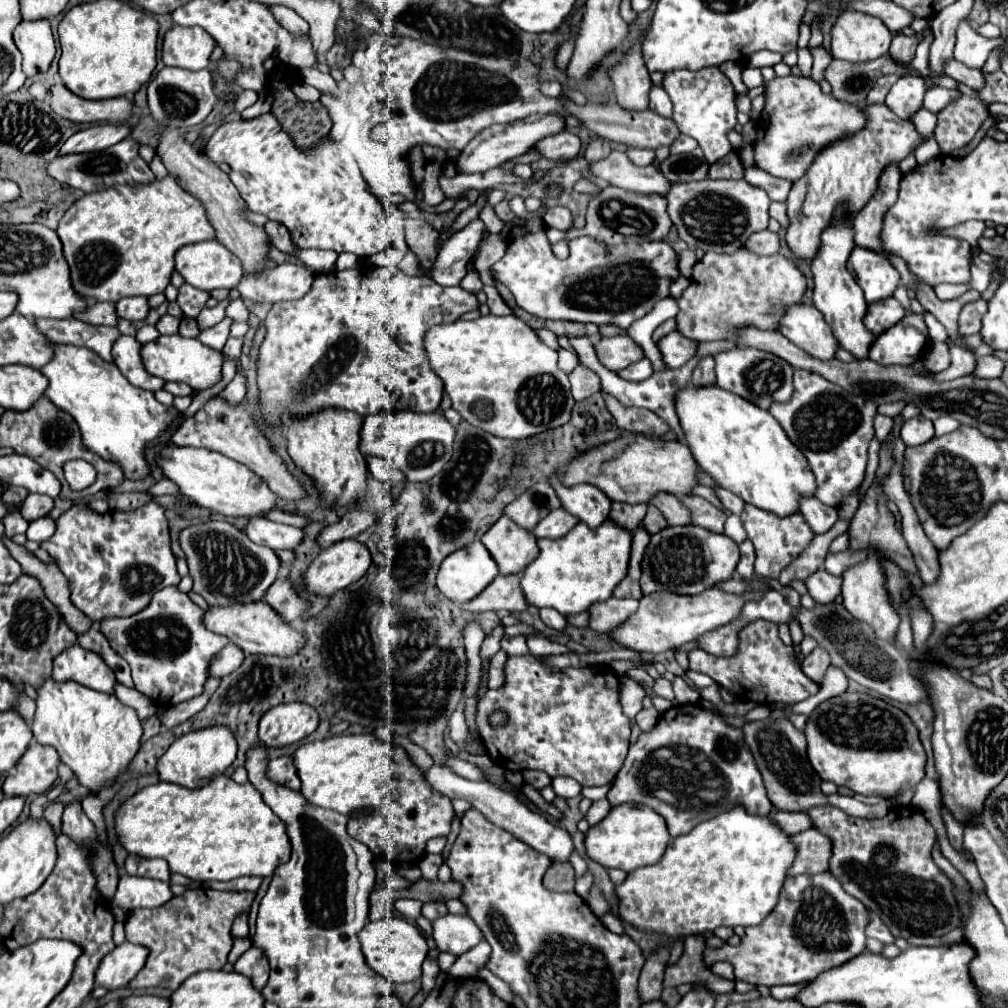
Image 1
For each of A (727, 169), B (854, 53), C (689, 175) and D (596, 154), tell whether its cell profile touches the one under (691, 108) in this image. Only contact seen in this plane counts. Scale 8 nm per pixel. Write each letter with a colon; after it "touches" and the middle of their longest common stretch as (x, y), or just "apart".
A: touches (722, 157)
B: apart
C: touches (703, 154)
D: apart

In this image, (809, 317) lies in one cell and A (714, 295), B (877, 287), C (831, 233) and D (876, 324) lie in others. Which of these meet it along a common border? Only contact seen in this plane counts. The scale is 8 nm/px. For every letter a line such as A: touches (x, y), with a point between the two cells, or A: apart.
A: touches (784, 313)
B: apart
C: touches (827, 324)
D: apart

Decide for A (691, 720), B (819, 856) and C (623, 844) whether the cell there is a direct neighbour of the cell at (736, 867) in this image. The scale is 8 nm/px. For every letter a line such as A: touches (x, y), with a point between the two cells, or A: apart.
A: touches (721, 813)
B: touches (795, 854)
C: touches (653, 863)

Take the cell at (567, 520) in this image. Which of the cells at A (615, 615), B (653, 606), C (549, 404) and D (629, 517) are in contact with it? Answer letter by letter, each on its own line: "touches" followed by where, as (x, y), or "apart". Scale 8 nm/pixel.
A: apart
B: apart
C: apart
D: apart

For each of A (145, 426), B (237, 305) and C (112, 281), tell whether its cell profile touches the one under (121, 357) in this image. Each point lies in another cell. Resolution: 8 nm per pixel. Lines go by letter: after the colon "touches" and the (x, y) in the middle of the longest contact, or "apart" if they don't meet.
A: touches (130, 381)
B: apart
C: apart

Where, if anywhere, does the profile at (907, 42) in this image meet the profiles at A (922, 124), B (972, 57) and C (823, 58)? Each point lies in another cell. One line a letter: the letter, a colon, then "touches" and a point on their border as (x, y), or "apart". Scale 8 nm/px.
A: apart
B: apart
C: apart

